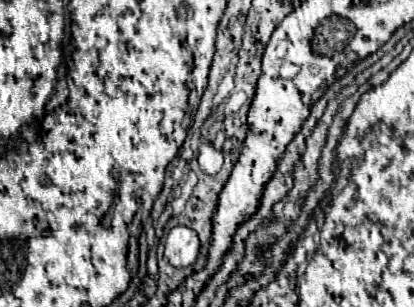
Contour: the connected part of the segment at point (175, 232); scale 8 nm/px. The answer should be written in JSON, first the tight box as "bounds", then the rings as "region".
{"bounds":[164,228,198,266],"region":[[[172,228],[166,238],[166,252],[164,256],[172,266],[190,266],[198,256],[198,236],[190,228]]]}

